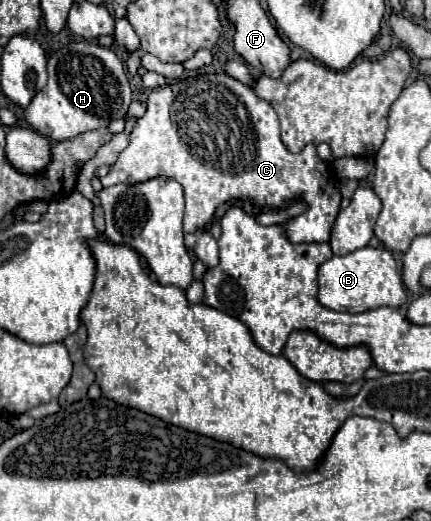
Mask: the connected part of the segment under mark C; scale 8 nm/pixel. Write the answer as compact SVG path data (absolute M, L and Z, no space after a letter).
M215 73L215 75L199 75L199 77L189 77L189 79L183 79L179 83L171 83L171 85L165 85L161 89L155 89L151 91L149 99L147 99L147 113L137 119L133 131L131 131L131 139L129 139L129 145L125 151L121 151L119 159L111 165L109 173L101 179L103 187L113 187L117 183L127 183L127 185L135 185L135 183L145 183L145 181L151 181L155 177L165 177L165 179L175 179L177 183L181 183L183 191L185 191L185 217L183 217L183 231L185 233L197 233L199 229L203 229L215 215L217 207L227 203L227 201L249 201L251 205L255 205L259 211L281 211L283 205L291 199L299 199L307 205L307 209L301 213L301 215L295 215L291 219L287 219L285 223L281 223L283 231L287 233L287 239L291 243L313 243L313 241L329 241L329 233L331 233L331 227L333 227L333 221L341 209L341 193L337 189L337 179L335 175L331 173L331 165L325 163L317 151L315 151L315 145L307 145L301 153L291 153L287 151L287 147L281 143L279 139L279 119L277 119L277 113L273 111L273 107L269 103L265 103L263 99L259 99L253 89L225 73Z

